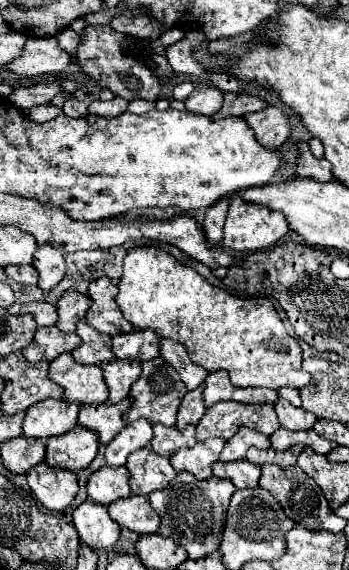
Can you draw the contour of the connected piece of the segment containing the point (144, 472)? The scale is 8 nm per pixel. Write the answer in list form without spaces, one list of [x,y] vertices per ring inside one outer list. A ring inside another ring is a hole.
[[[150,447],[134,451],[128,457],[126,467],[130,471],[132,495],[150,495],[152,491],[160,491],[176,477],[168,457],[156,455]]]

